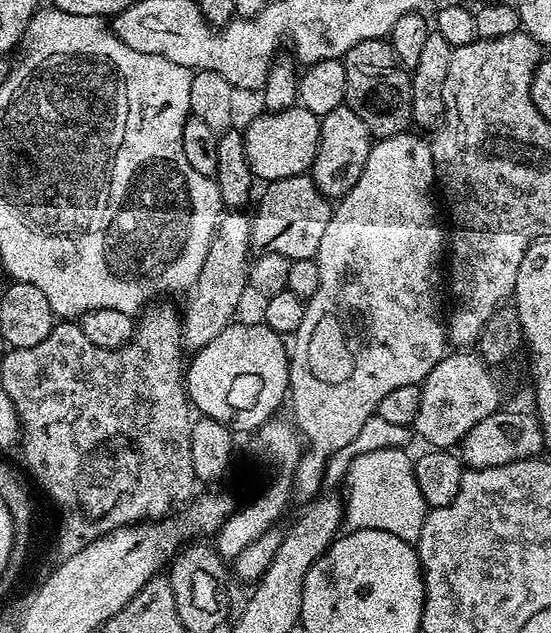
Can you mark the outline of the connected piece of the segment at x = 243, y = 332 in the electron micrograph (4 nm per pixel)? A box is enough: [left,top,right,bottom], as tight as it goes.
[186,320,289,432]

